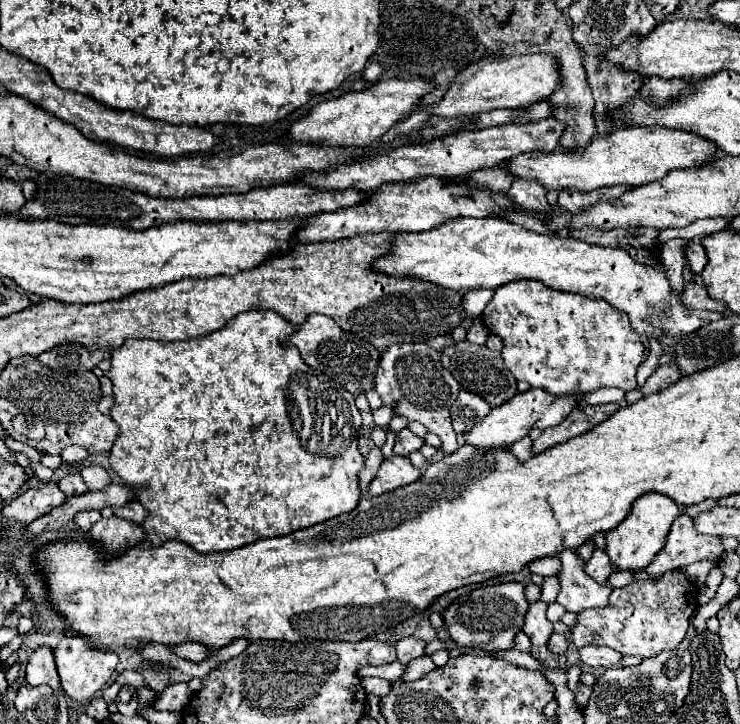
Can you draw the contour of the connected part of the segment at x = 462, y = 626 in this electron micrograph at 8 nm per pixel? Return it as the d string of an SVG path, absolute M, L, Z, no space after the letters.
M503 582L495 586L475 588L463 594L461 598L457 598L455 602L451 602L443 612L449 640L457 648L469 648L469 650L485 650L485 652L511 650L513 638L523 628L525 612L529 608L529 602L525 600L523 590L525 590L525 584Z

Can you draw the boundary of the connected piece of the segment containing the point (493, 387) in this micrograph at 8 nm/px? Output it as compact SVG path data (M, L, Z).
M459 340L441 350L441 364L445 364L445 368L453 374L453 378L459 382L463 390L481 396L491 406L499 406L517 394L517 386L515 386L517 382L513 380L513 374L509 374L509 370L505 368L501 354L491 352L487 346L479 346L469 340Z

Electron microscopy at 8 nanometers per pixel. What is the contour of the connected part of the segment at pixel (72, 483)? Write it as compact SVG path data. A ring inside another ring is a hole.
M77 472L61 478L57 482L57 486L61 488L61 492L65 492L65 496L77 496L77 494L85 494L87 492L87 486L85 486L85 482L81 480L81 476Z

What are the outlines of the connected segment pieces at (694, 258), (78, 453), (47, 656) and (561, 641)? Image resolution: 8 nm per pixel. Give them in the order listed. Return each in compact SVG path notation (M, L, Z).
M693 240L687 242L687 246L685 246L685 256L687 256L687 262L689 262L691 270L697 272L697 274L701 274L703 268L707 266L707 262L709 262L703 244L697 244L697 242L693 242Z
M67 446L65 450L61 450L59 456L61 456L63 462L73 464L73 462L83 462L83 460L89 456L89 452L85 452L85 450L79 448L79 446Z
M39 646L29 662L27 662L27 684L31 686L41 686L41 684L47 684L51 688L57 688L61 690L61 684L59 684L59 676L57 676L57 670L55 670L55 662L53 662L53 654L51 654L51 648L49 646Z
M551 634L551 638L549 638L549 642L547 642L547 650L551 652L551 654L555 654L555 656L559 656L559 654L565 654L565 650L567 650L567 638L563 636L563 634Z

